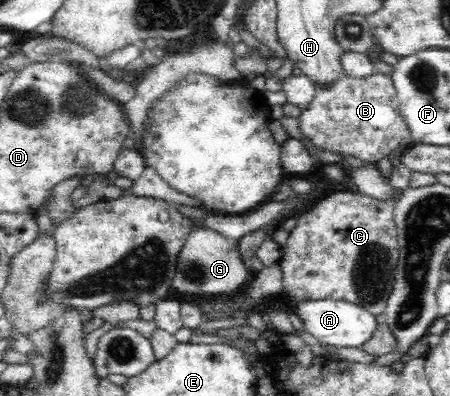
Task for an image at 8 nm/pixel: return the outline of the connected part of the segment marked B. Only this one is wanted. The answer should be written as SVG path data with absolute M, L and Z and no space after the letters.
M371 73L367 77L338 77L338 80L330 85L317 86L317 95L309 108L303 111L299 118L299 129L303 135L321 150L329 150L339 155L349 155L365 163L376 164L394 151L403 147L402 153L413 148L410 132L401 113L398 112L398 101L396 100L396 89L390 74Z

